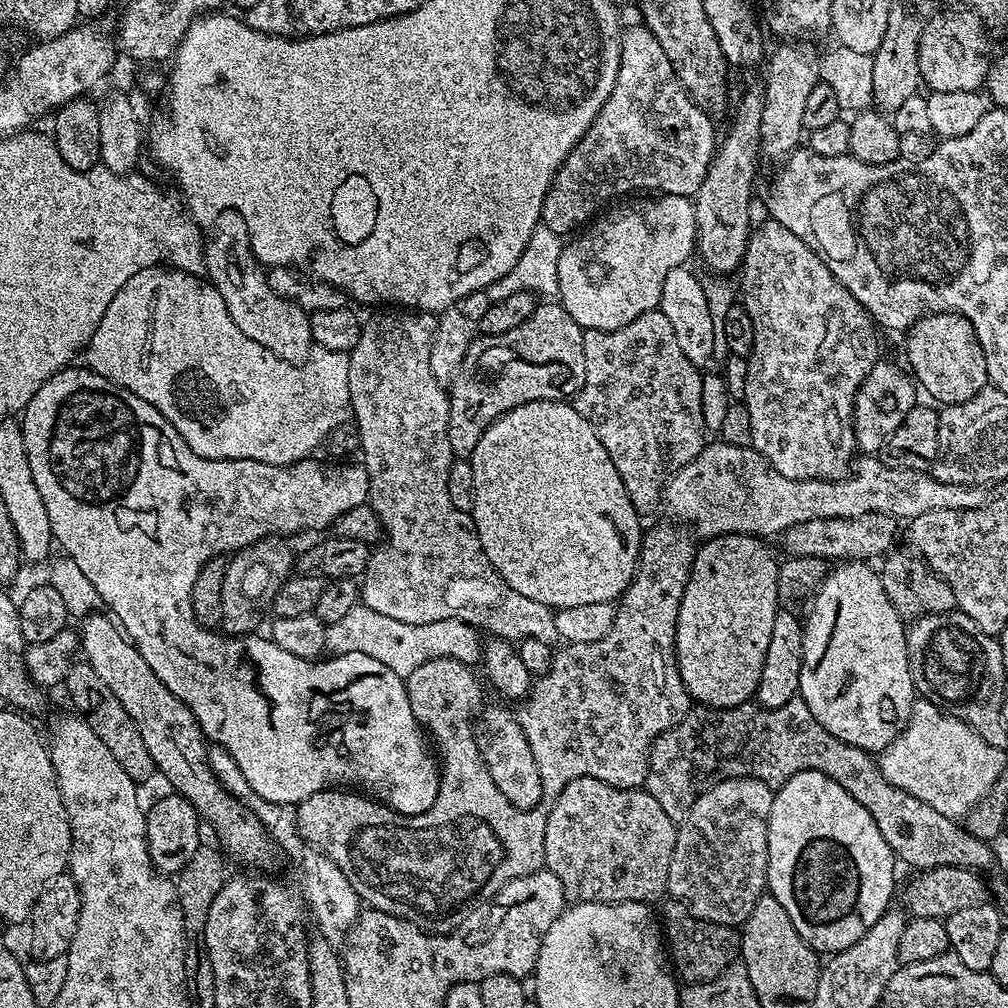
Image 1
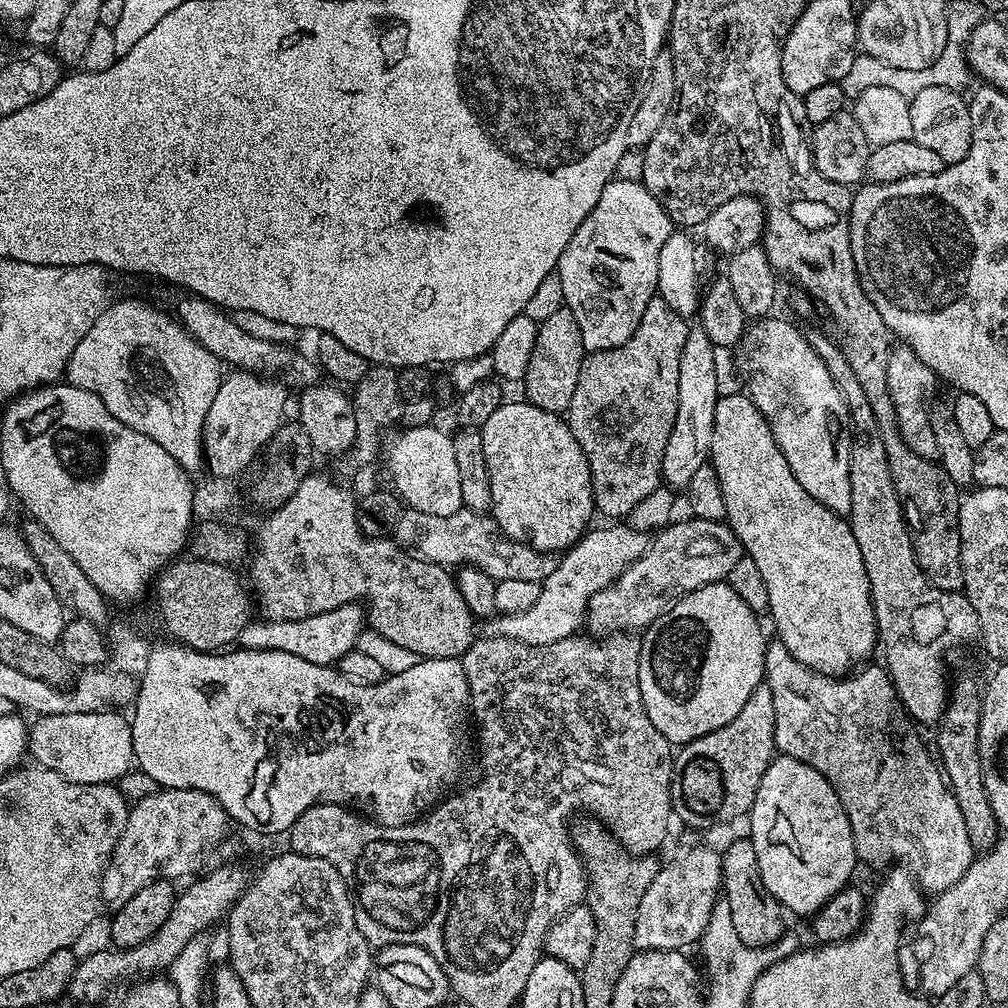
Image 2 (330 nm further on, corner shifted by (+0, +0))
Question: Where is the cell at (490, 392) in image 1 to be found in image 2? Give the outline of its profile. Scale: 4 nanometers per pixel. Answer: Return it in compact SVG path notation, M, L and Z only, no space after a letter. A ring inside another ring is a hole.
M568 308L554 310L550 318L543 321L537 330L537 340L530 354L526 375L528 382L527 399L538 402L542 410L563 413L568 407L570 398L574 398L574 386L578 386L578 370L585 358L582 346L582 330L578 330L578 322L574 322L574 314Z

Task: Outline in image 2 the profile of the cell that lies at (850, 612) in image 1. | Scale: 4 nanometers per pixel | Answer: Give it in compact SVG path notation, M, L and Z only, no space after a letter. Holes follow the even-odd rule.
M739 390L729 396L721 396L716 401L710 463L718 476L718 482L724 495L724 505L726 506L724 520L728 527L734 530L743 555L754 558L754 562L758 566L758 571L762 574L762 582L766 582L766 595L770 598L767 615L769 617L772 616L772 624L776 627L777 634L780 635L777 636L779 643L784 644L786 650L790 650L792 657L798 662L802 662L802 666L806 666L812 672L837 678L849 675L857 666L863 665L869 659L867 656L872 651L877 651L878 648L876 615L874 614L874 606L872 605L870 578L866 574L866 566L862 562L862 550L858 550L858 538L854 538L851 523L841 513L832 512L826 506L822 506L822 502L810 498L810 494L806 494L806 490L802 490L802 482L798 482L798 478L794 478L794 474L790 470L790 466L786 462L782 450L776 444L776 439L772 437L772 431L766 422L766 418L754 406L752 399L743 391Z

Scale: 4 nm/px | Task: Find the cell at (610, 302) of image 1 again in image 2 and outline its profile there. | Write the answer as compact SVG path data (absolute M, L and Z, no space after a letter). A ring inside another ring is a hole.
M613 178L602 190L594 210L590 210L582 226L578 226L574 238L570 238L558 265L564 307L574 314L574 322L578 322L578 330L582 330L585 353L622 346L622 342L634 334L646 306L657 295L658 254L662 254L662 245L674 231L673 222L658 198L654 198L654 194L650 194L639 179L620 179Z

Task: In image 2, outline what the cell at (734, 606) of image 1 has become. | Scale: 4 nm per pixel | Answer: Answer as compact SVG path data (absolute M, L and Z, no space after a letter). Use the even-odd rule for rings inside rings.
M721 582L719 584L702 586L698 590L686 594L680 600L669 604L665 612L653 624L643 629L642 639L640 640L640 665L638 666L638 686L642 690L642 702L644 703L646 714L650 718L650 722L654 722L657 730L673 746L689 744L692 740L702 738L706 734L710 734L714 730L726 726L736 717L738 710L742 710L742 706L746 706L746 698L750 698L750 694L754 694L756 687L764 680L766 639L764 640L764 632L760 629L760 620L761 617L757 613L752 612L750 606L746 606L746 602L742 602L742 598L738 598L738 594L734 594L734 590L727 582Z

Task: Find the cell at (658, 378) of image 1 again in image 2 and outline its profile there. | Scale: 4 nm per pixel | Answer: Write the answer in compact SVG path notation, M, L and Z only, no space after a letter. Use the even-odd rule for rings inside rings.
M654 298L646 306L634 334L630 334L622 346L585 355L578 370L574 398L570 398L566 409L566 419L568 429L586 454L592 503L599 515L601 512L612 516L608 518L628 518L631 511L662 484L662 454L674 426L674 414L678 412L678 362L682 358L682 346L686 346L689 327L685 317L674 314L664 300Z

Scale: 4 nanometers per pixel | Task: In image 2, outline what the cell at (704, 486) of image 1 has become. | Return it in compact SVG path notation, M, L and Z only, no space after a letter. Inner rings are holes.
M624 522L609 524L612 524L609 528L593 527L585 532L577 544L557 559L554 574L547 576L540 584L538 602L534 602L530 610L522 610L522 614L497 615L491 621L491 635L505 636L530 646L546 646L550 642L577 635L586 624L588 599L598 590L610 586L610 582L619 578L648 546L649 537L645 533Z

